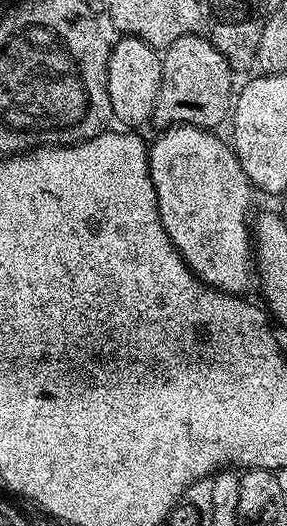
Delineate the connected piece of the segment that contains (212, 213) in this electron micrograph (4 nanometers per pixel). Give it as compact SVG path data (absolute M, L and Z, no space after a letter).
M171 125L163 128L149 146L150 174L156 187L156 199L160 211L160 223L168 231L168 239L184 259L184 263L205 285L219 289L221 293L246 295L256 285L256 262L252 244L252 212L250 204L256 198L256 190L250 184L244 167L240 167L233 148L217 136L217 132L198 129L195 125Z

